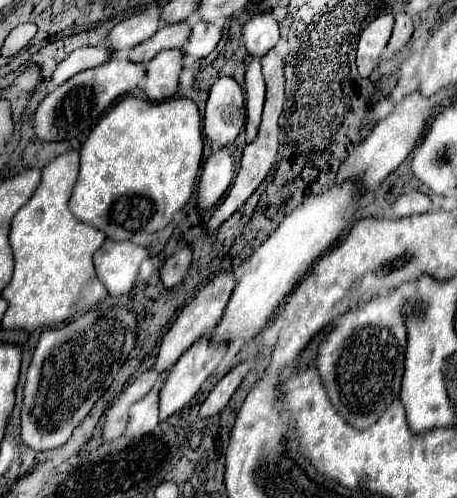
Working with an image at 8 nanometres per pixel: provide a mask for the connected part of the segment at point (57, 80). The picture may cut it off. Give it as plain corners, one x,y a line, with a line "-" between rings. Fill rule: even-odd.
89,46
89,48
79,48
79,50
73,50
53,72
53,78
51,78
51,86
57,88
61,86
65,80
69,80
71,76
83,72
83,70
89,70
89,68
95,68
99,66
101,62
113,58
113,52
107,48
107,46

